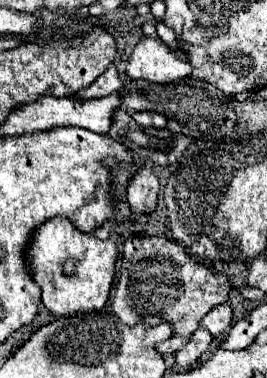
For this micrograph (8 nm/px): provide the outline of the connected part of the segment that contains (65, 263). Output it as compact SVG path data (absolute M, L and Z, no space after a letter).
M67 218L45 220L33 232L33 242L27 248L27 266L33 280L41 288L41 298L45 308L55 316L73 316L77 312L101 310L109 298L109 290L115 278L115 262L117 262L117 246L113 240L99 240L93 234L79 232Z

